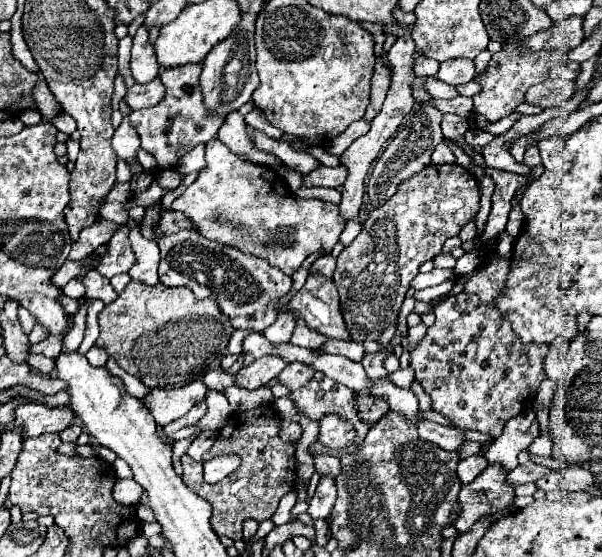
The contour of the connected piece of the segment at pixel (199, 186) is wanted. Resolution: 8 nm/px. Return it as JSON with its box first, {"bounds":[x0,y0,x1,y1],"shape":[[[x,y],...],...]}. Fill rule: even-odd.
{"bounds":[171,142,345,276],"shape":[[[223,142],[207,144],[207,168],[171,206],[183,212],[201,236],[219,240],[245,254],[261,256],[287,276],[293,276],[303,260],[317,250],[331,252],[345,228],[339,208],[323,200],[295,198],[283,180],[265,166],[247,164]]]}

